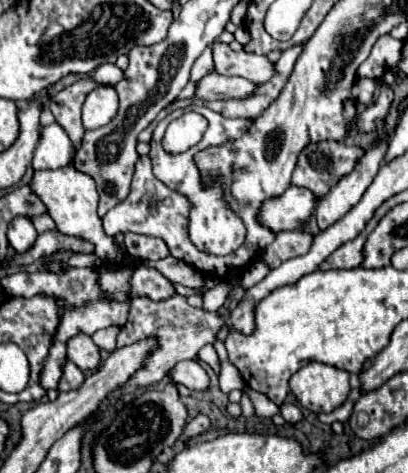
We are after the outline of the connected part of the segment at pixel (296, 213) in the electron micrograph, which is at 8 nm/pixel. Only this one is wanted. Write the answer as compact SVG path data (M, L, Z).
M291 186L277 200L265 202L265 208L261 208L261 224L271 228L273 232L297 230L311 218L315 204L317 196L311 190Z

